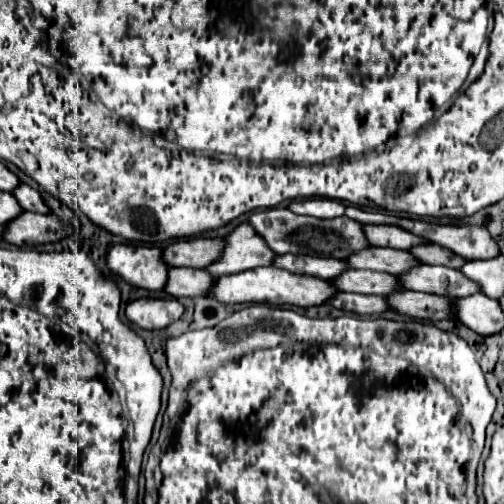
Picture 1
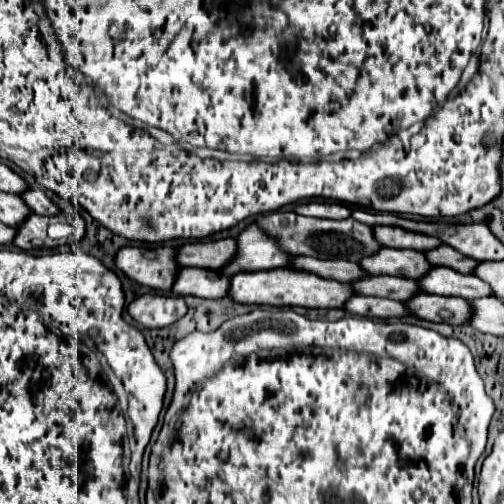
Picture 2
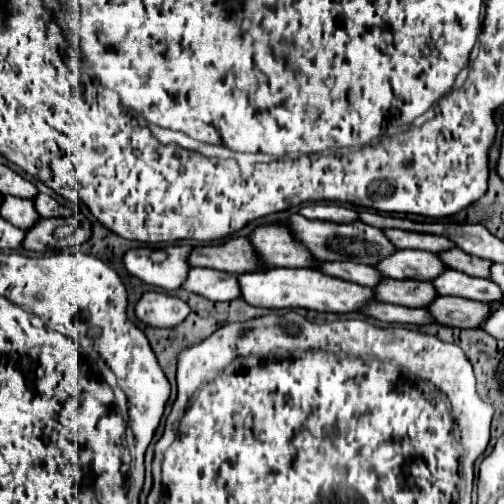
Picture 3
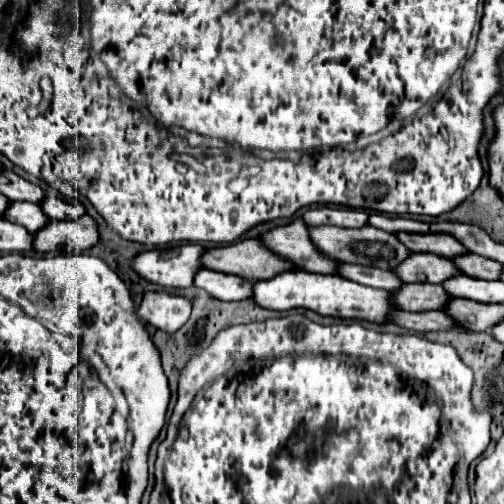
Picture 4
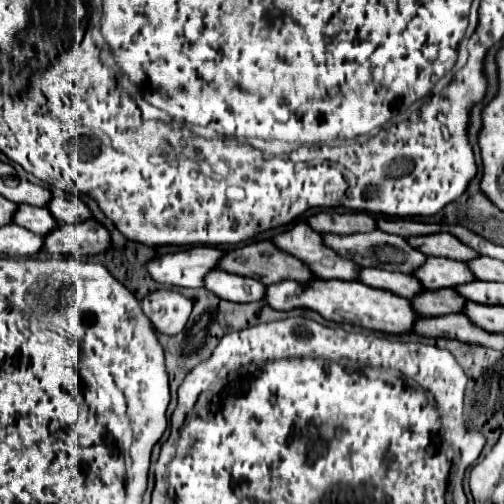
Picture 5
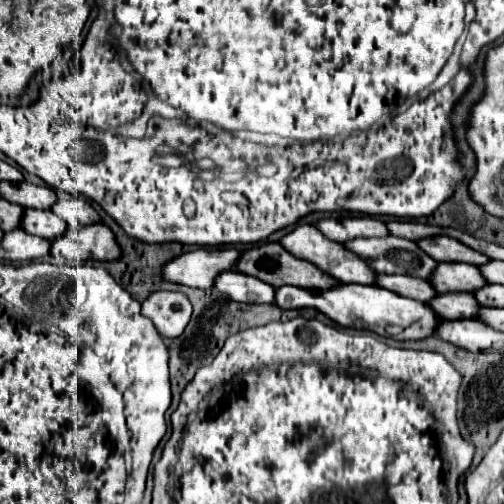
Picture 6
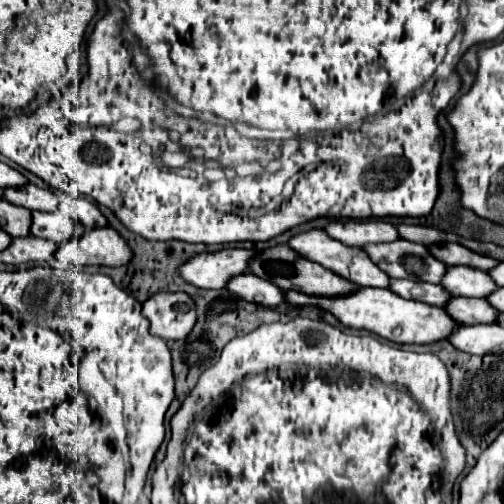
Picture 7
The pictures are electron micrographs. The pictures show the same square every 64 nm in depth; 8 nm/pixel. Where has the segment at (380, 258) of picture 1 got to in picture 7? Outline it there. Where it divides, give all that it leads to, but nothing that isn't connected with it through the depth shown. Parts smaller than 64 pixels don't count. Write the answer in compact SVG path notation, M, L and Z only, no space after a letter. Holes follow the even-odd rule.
M448 268L442 280L442 288L448 288L454 296L464 298L486 298L496 292L496 282L492 282L488 272L476 268Z

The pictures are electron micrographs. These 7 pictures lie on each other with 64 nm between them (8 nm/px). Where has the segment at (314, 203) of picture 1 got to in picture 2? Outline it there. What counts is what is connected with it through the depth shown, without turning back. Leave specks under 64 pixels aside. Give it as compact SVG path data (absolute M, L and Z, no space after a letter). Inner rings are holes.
M302 202L294 206L296 214L312 216L312 218L330 218L330 220L344 220L352 214L352 210L344 204L336 202Z

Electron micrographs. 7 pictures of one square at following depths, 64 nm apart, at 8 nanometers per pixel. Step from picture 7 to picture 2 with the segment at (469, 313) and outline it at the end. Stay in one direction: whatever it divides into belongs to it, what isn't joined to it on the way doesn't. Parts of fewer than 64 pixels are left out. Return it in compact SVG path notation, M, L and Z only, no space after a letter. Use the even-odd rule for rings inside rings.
M366 276L364 280L358 280L352 286L358 294L390 298L396 302L408 302L422 292L416 280L396 276Z

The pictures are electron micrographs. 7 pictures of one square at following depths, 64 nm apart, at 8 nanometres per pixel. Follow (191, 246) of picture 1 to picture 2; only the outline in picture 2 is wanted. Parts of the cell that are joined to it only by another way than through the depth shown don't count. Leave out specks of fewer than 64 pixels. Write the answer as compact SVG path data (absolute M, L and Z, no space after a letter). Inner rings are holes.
M236 238L194 242L194 244L186 244L178 250L178 264L222 270L226 264L230 264L234 260L236 252L238 252Z

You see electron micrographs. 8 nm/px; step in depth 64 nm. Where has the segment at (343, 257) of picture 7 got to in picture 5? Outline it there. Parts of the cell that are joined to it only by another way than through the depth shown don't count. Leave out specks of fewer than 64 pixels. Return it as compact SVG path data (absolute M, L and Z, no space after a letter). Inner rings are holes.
M298 222L294 228L276 234L274 244L306 262L310 270L324 280L358 280L360 276L362 266L354 260L342 258L338 252L326 246L322 236L306 222Z

